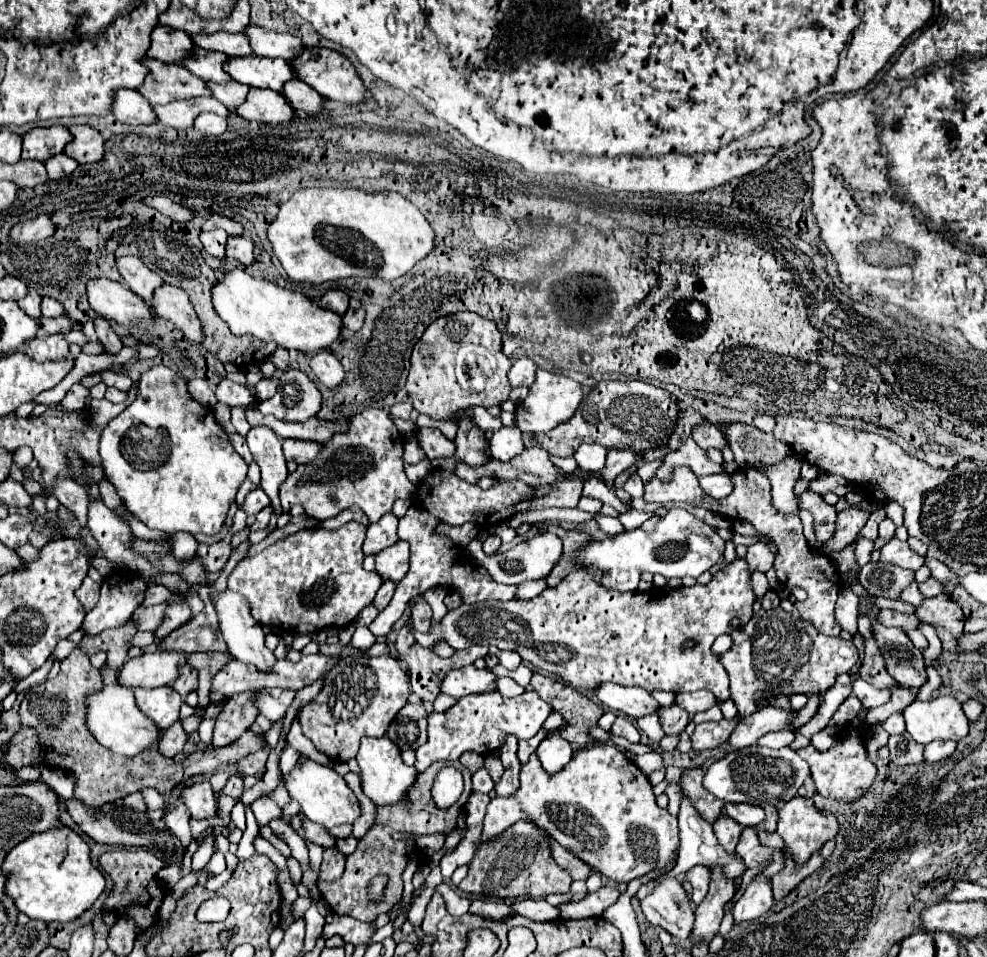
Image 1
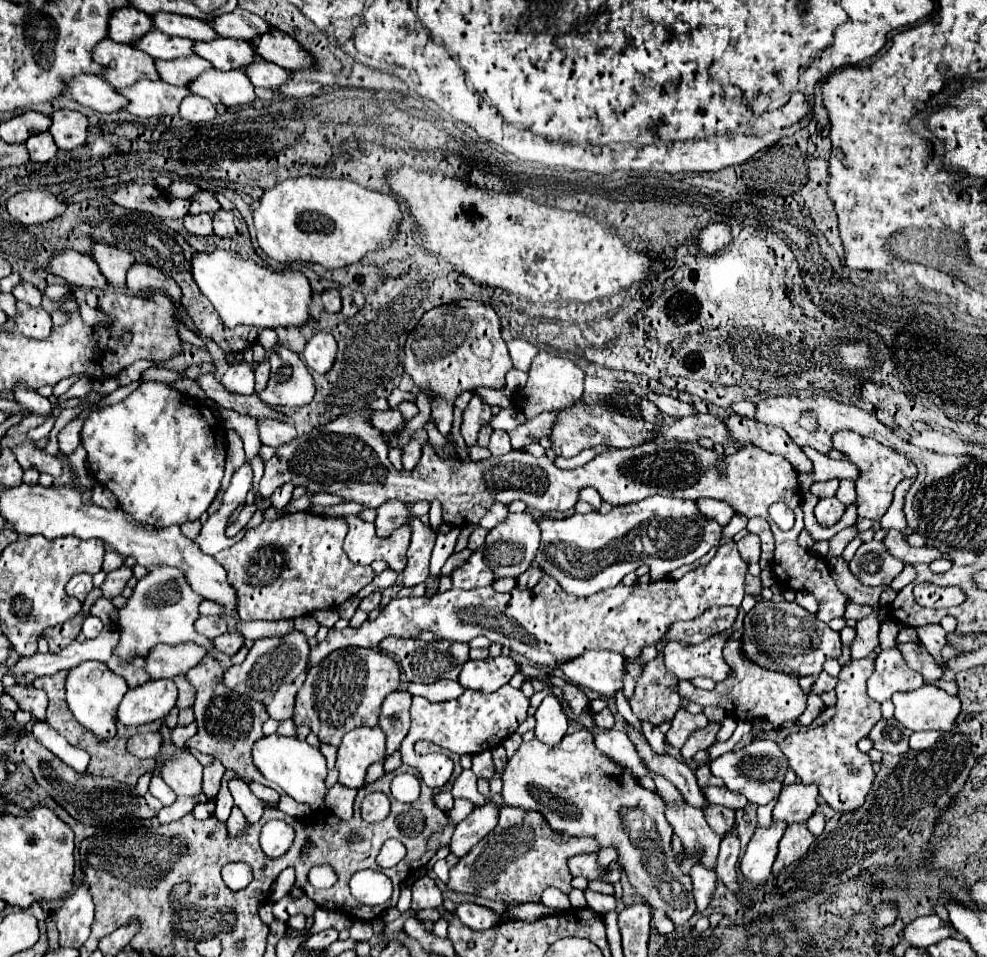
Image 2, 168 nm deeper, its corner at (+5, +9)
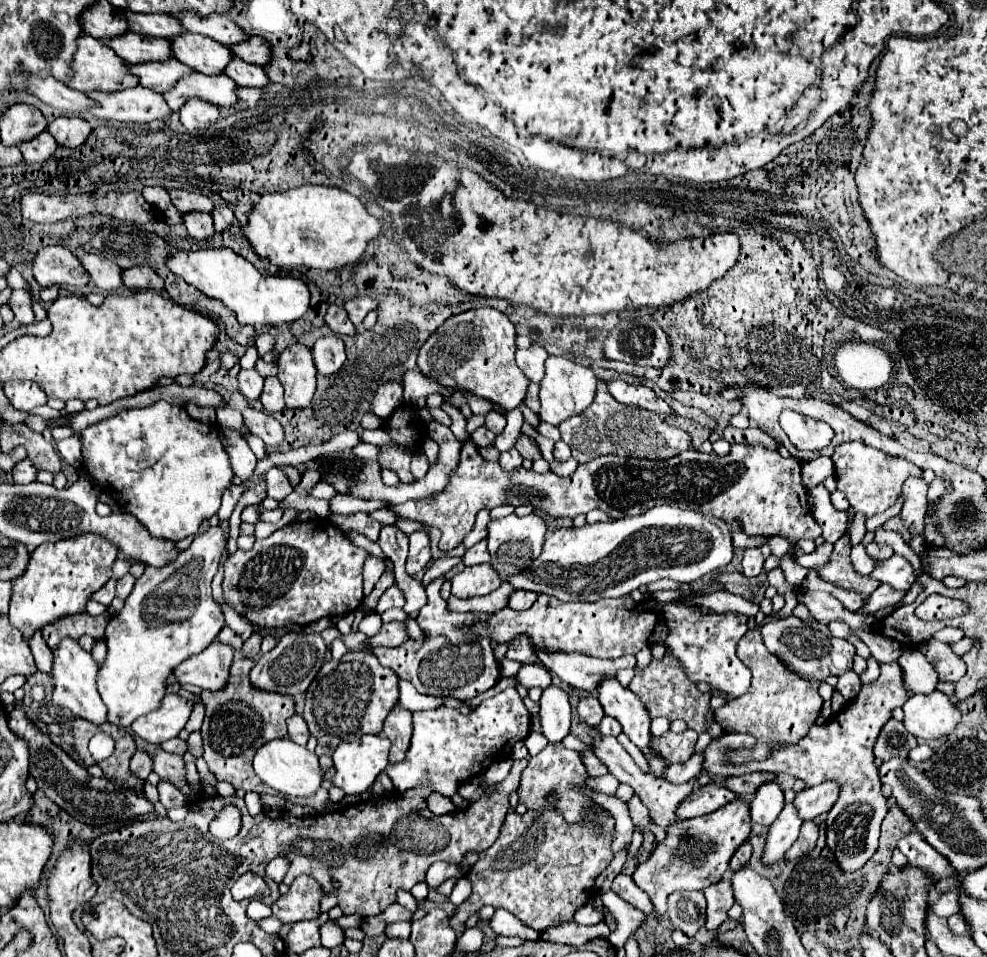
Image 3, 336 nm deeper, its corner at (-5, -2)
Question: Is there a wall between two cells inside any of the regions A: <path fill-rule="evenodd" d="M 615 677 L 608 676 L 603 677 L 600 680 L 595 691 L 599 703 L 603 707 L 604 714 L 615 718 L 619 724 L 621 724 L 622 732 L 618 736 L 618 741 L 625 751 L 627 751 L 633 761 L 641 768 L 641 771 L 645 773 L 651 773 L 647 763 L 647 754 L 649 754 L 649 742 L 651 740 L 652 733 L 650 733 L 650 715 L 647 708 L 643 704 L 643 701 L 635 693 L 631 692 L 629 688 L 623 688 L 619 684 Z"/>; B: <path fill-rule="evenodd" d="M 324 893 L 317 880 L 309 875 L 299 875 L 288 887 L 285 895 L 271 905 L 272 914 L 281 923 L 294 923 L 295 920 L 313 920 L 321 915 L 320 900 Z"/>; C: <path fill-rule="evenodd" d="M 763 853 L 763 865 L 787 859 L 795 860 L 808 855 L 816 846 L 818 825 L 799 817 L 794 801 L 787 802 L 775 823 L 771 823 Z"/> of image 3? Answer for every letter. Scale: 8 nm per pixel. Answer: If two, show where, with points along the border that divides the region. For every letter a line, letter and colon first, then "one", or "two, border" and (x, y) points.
A: two, border (622, 732), (634, 743), (646, 755)
B: one
C: two, border (804, 821), (800, 825), (798, 835), (784, 852), (784, 858)

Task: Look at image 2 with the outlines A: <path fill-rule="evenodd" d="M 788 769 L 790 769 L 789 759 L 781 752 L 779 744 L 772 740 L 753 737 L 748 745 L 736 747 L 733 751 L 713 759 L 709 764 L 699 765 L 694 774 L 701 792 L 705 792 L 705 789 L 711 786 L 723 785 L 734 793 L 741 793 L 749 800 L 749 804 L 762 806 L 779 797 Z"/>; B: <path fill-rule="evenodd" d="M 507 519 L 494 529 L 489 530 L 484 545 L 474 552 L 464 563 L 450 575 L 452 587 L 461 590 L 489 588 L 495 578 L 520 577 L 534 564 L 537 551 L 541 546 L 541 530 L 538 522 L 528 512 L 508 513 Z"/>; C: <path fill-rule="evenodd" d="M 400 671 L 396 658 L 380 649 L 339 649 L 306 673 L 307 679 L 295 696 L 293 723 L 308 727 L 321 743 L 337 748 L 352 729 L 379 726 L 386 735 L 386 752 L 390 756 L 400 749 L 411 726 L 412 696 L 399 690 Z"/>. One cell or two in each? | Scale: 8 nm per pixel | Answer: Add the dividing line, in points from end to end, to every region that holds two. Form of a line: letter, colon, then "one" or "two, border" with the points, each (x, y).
A: two, border (709, 764), (709, 771), (715, 777), (718, 777), (723, 784)
B: two, border (479, 550), (486, 566), (496, 576)
C: two, border (398, 690), (394, 690), (382, 702), (378, 725)

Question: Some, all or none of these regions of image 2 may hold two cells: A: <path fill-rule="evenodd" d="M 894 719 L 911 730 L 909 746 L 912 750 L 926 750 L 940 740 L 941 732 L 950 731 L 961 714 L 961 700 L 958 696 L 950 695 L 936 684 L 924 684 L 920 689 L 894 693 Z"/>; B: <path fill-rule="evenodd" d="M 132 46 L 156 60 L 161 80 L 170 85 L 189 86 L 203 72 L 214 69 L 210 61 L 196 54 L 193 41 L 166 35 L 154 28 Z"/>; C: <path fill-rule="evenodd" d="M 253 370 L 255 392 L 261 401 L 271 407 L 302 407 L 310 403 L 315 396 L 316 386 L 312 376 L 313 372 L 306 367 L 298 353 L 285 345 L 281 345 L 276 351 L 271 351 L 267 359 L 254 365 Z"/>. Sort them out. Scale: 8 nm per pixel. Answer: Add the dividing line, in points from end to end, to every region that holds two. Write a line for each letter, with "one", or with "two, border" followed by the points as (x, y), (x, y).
A: two, border (912, 732), (927, 729), (940, 732)
B: two, border (196, 54), (181, 56), (178, 59), (172, 60), (156, 60)
C: two, border (267, 359), (269, 364), (268, 379), (266, 385), (256, 393)

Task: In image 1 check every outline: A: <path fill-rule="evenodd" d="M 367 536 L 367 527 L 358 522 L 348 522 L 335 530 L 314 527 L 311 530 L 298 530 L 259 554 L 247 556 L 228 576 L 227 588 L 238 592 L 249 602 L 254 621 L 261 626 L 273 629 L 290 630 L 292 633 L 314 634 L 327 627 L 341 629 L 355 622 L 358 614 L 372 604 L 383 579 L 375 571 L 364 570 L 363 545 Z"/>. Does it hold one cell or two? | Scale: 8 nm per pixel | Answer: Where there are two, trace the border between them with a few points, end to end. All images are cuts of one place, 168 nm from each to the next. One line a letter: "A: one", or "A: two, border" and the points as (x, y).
A: one

